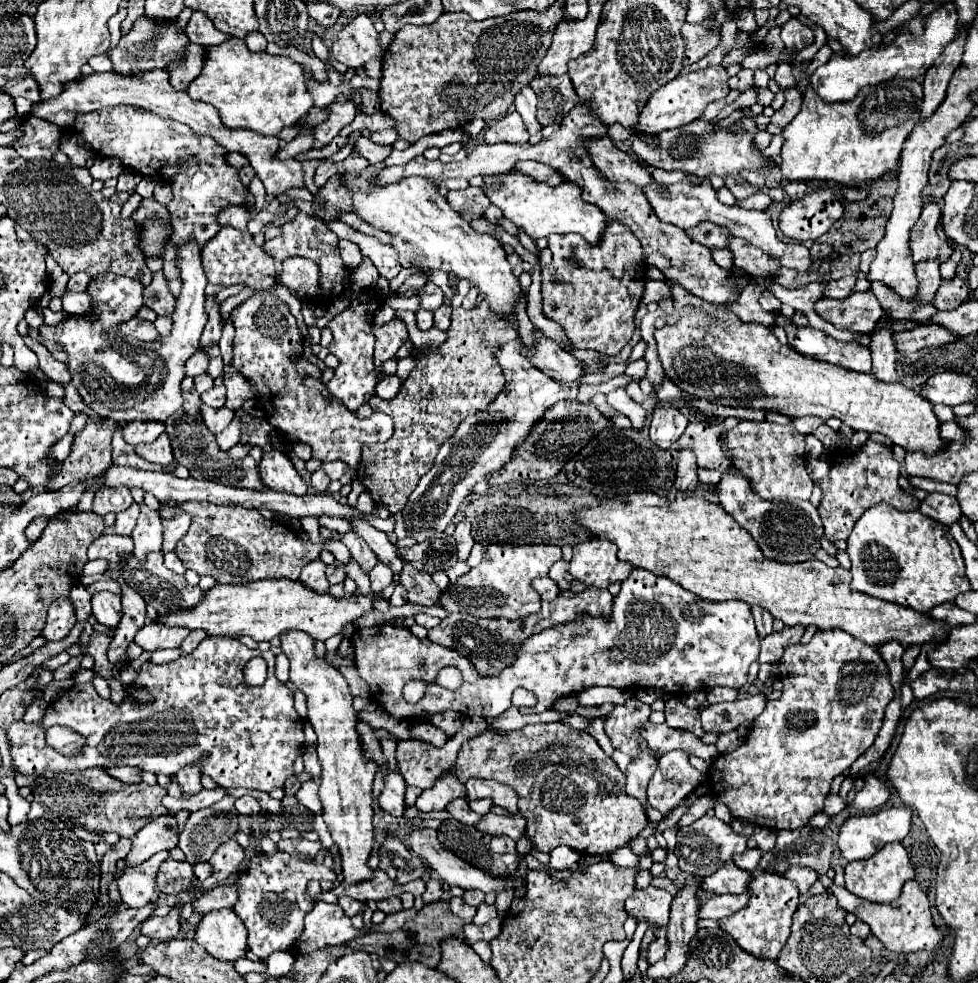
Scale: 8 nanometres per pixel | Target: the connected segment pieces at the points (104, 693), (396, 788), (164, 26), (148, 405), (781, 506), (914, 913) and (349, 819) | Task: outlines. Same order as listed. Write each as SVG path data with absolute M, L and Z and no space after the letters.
M95 672L94 678L92 680L92 684L94 685L97 693L104 699L109 699L111 690L108 682L98 673Z
M388 771L384 777L384 789L378 795L378 805L394 815L394 817L402 817L404 813L404 789L406 783L402 779L402 775L398 771Z
M142 17L136 21L130 35L122 35L120 43L112 49L110 59L114 63L114 71L122 71L122 75L130 75L130 73L136 75L136 73L142 73L146 69L156 69L156 67L166 69L172 59L178 59L182 55L182 49L186 43L188 43L188 37L186 33L180 33L176 29L176 23L156 23L148 17Z
M194 243L178 247L176 255L182 291L174 309L174 329L170 337L158 339L156 343L122 337L118 323L136 317L144 305L144 289L142 283L120 275L100 275L90 281L88 293L94 299L94 307L86 315L70 315L54 327L40 327L44 339L60 343L68 353L66 365L72 375L72 385L78 389L84 403L104 419L116 419L116 423L128 423L134 419L166 421L182 407L180 383L184 379L184 363L194 351L198 351L200 335L208 321L204 309L204 287L208 281L202 271L200 251Z
M736 467L732 469L732 473L722 475L722 481L718 485L718 499L724 511L728 511L736 519L736 523L752 535L766 559L774 559L780 563L802 563L810 561L812 555L820 549L820 537L824 529L818 509L810 501L758 499L750 491L748 481L742 475L738 475Z
M906 881L904 887L902 887L902 895L896 901L892 901L892 903L872 903L872 901L860 899L856 895L852 895L850 891L846 891L844 887L838 887L834 883L830 885L830 891L838 899L840 907L844 907L846 911L854 913L860 921L870 925L872 933L880 939L880 943L888 951L896 951L896 953L916 953L920 949L932 951L936 947L936 943L940 943L940 939L942 939L940 931L932 923L928 897L918 887L916 881Z
M286 631L282 637L282 651L290 661L290 681L306 695L308 701L308 721L312 723L318 741L318 759L322 763L322 817L340 851L342 875L346 883L362 883L374 877L374 871L366 865L374 849L374 823L372 823L372 781L376 775L374 763L362 759L360 737L356 731L358 715L352 707L352 695L342 673L320 659L314 653L314 639L302 631Z

